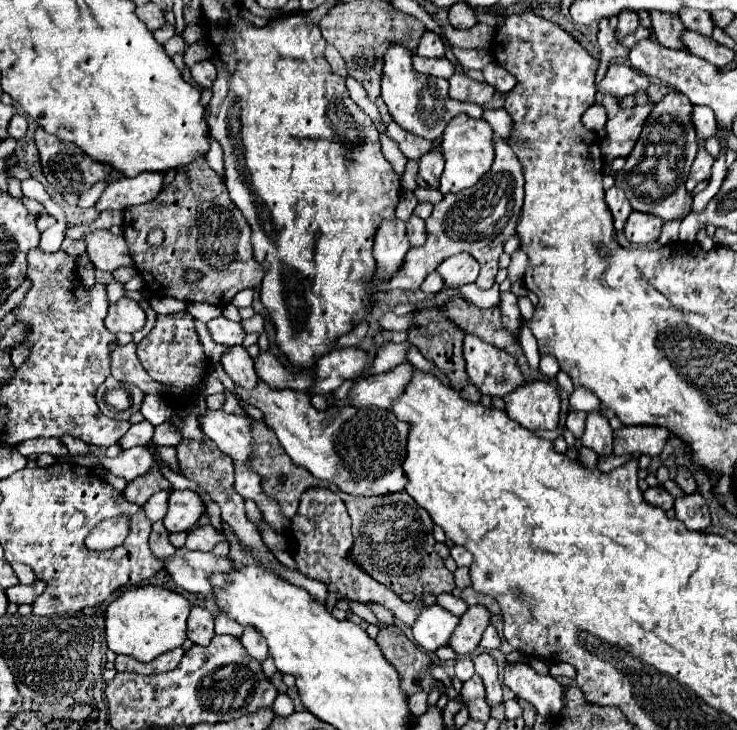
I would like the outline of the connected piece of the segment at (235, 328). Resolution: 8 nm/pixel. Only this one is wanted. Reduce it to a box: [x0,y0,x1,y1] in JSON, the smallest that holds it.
[208,316,244,346]

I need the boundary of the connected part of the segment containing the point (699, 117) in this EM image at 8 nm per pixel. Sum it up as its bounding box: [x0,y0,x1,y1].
[694,106,716,140]

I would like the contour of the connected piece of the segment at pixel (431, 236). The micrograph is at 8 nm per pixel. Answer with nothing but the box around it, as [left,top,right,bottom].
[378,140,524,290]

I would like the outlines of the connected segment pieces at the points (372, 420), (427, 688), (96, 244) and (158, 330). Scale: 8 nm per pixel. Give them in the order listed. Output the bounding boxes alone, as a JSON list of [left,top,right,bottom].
[[236,382,408,496],[376,626,444,696],[82,230,132,272],[138,310,211,408]]

